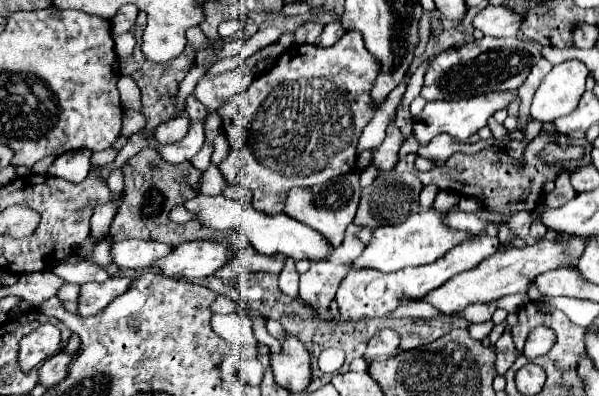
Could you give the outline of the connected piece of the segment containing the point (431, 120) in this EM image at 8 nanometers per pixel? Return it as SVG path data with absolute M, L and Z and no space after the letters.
M517 91L509 93L487 93L487 95L477 95L471 99L459 99L459 101L433 101L423 107L423 111L413 117L413 137L417 139L419 145L427 145L435 135L449 133L455 141L467 141L473 133L477 133L481 127L485 127L487 119L503 109L509 107L509 103L515 99Z

